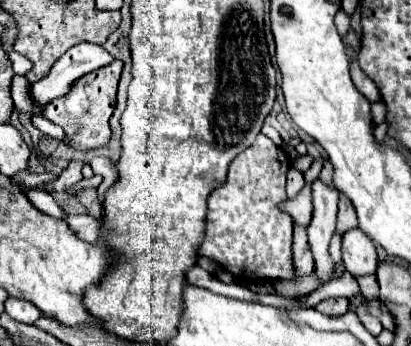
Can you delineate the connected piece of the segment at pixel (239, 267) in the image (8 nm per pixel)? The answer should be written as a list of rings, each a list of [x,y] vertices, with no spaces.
[[[260,133],[256,141],[230,163],[226,181],[208,195],[206,229],[198,255],[220,263],[228,273],[244,277],[244,281],[292,279],[296,273],[296,269],[292,269],[292,217],[278,209],[278,203],[286,201],[286,173],[290,167],[292,163],[284,149]]]

